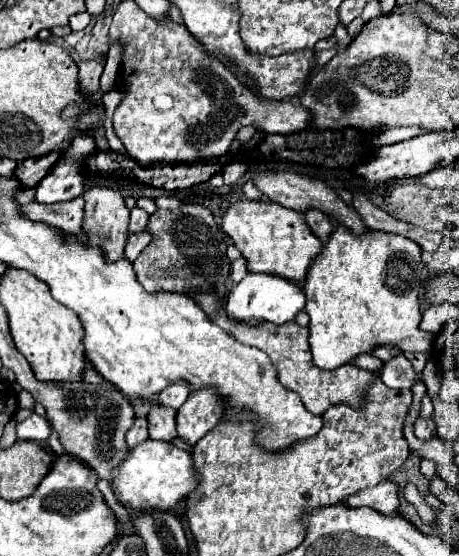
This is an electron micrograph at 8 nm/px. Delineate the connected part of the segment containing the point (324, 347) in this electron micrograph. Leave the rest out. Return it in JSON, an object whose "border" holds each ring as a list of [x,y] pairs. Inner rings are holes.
{"border":[[[338,226],[326,246],[322,248],[320,256],[316,256],[312,270],[308,270],[304,282],[306,294],[306,312],[310,312],[310,352],[318,368],[322,370],[336,370],[344,364],[350,364],[356,356],[372,352],[376,346],[394,346],[402,352],[428,352],[434,346],[434,336],[426,334],[418,328],[422,314],[420,314],[420,288],[422,288],[422,250],[416,242],[388,234],[388,232],[374,232],[354,236],[348,228]]]}

